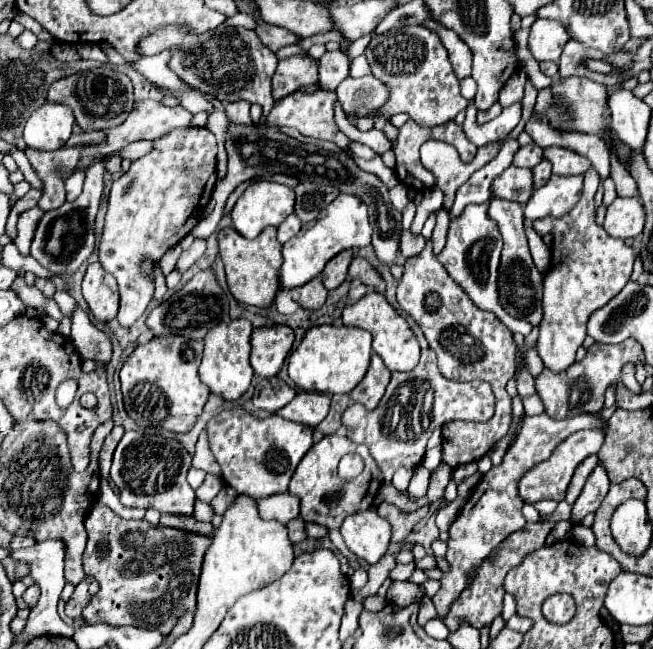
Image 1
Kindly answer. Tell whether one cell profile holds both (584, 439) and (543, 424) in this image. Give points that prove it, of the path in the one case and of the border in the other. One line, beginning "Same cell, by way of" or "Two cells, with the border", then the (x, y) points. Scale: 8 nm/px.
Two cells, with the border (536, 464), (544, 462), (551, 456), (557, 442), (563, 441), (566, 437), (578, 432), (580, 429), (593, 429), (604, 433)

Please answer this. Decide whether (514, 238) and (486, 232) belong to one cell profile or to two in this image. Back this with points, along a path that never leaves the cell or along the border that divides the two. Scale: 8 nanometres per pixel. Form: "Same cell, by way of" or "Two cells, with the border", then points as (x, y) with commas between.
Two cells, with the border (489, 201), (489, 216), (497, 222), (499, 232), (504, 240), (498, 269), (498, 299), (508, 313), (517, 315)

